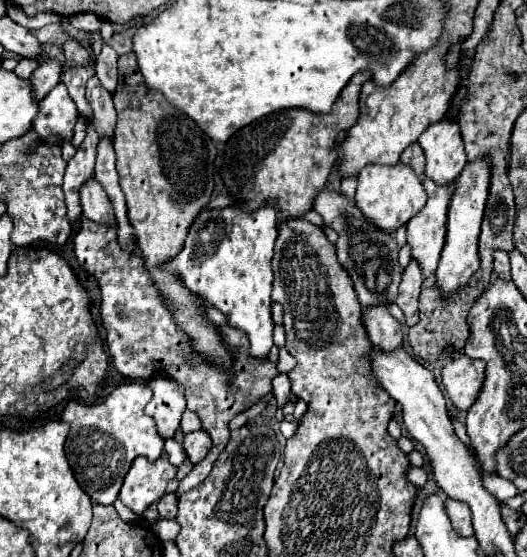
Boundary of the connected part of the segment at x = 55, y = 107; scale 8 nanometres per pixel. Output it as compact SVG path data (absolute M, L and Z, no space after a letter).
M57 84L41 102L39 102L39 114L35 116L33 130L47 138L49 134L59 134L67 142L73 136L73 126L77 122L77 108L75 102L69 98L67 88Z

